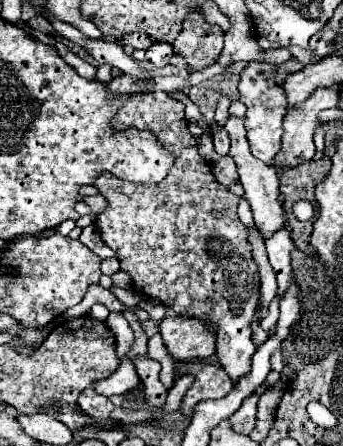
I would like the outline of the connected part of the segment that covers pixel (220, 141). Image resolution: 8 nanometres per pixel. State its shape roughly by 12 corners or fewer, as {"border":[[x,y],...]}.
{"border":[[210,125],[214,135],[214,149],[228,155],[230,139],[224,129]]}

